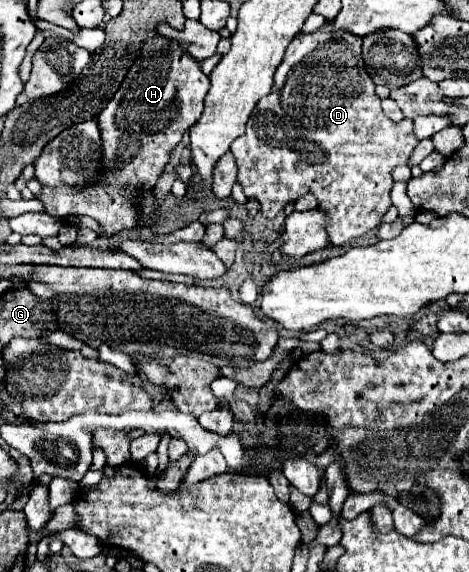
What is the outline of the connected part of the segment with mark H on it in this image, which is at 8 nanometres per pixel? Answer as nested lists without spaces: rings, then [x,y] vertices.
[[[165,37],[145,41],[121,87],[97,117],[103,143],[103,177],[85,185],[85,189],[43,187],[37,199],[43,203],[45,213],[61,221],[83,215],[93,217],[101,225],[101,237],[113,237],[123,229],[137,227],[141,193],[155,189],[171,151],[185,131],[199,121],[207,89],[207,75],[179,41]]]

